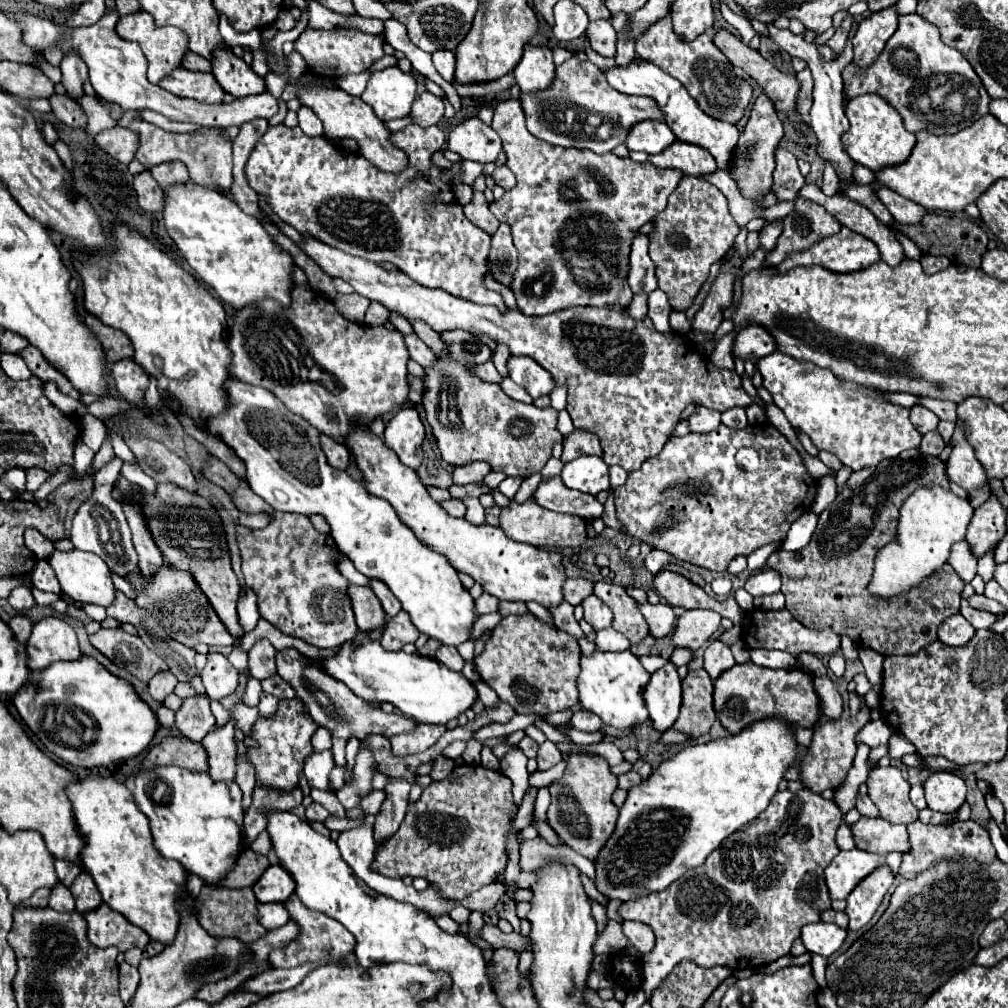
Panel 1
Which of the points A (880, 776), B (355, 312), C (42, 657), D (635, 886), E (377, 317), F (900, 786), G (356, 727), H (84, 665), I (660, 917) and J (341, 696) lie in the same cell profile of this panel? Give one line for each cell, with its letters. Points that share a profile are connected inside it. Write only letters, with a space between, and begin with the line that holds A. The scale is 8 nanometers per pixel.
A F
B
C
D
E
G J
H
I

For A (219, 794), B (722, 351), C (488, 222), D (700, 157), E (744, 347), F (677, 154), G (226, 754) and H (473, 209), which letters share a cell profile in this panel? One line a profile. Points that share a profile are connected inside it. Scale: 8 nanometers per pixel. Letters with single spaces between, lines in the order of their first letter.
A
B
C H
D F
E
G

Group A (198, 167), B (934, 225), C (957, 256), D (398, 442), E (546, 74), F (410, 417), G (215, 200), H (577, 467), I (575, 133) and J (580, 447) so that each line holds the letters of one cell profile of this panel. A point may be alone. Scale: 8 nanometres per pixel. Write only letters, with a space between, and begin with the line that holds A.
A
B C
D F
E
G
H
I
J

